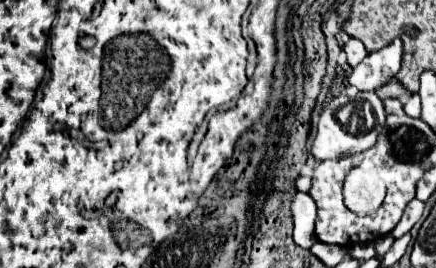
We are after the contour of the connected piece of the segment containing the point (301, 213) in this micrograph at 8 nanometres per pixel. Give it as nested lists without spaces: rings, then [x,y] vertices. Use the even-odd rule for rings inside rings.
[[[298,192],[292,200],[292,216],[294,216],[294,242],[302,248],[310,248],[314,238],[314,220],[316,220],[316,206],[310,194]]]

